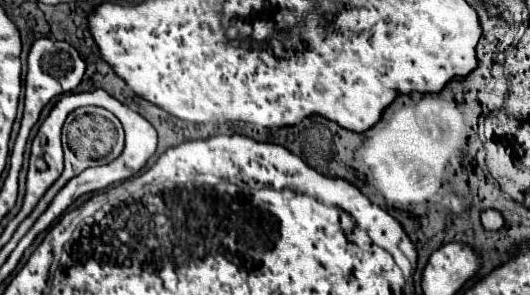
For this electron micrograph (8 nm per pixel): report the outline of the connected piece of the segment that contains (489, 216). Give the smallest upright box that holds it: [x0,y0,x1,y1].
[481,210,501,230]

